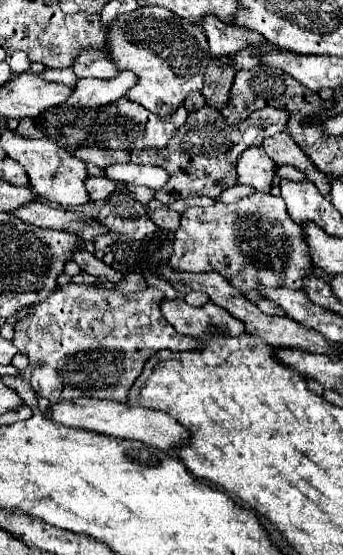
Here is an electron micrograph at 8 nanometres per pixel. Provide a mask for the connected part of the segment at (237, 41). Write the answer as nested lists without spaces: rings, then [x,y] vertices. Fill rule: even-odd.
[[[206,18],[206,22],[202,22],[202,28],[206,30],[204,34],[208,38],[210,52],[216,58],[234,54],[234,50],[242,50],[248,46],[266,44],[262,34],[256,34],[254,30],[242,26],[226,26],[224,22],[218,22],[218,18]]]

